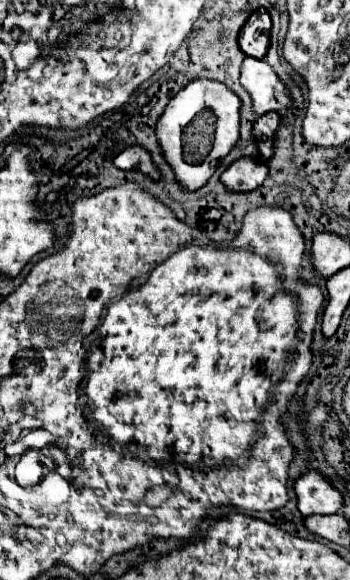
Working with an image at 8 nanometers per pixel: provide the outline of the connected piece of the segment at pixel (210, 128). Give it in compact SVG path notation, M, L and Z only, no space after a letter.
M194 80L168 102L162 118L158 120L156 134L158 134L158 140L160 140L160 146L164 150L168 164L176 172L176 180L184 188L196 190L208 182L216 164L234 148L234 144L240 138L240 98L222 82Z

